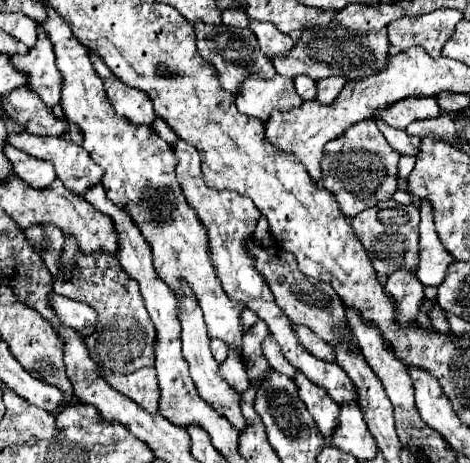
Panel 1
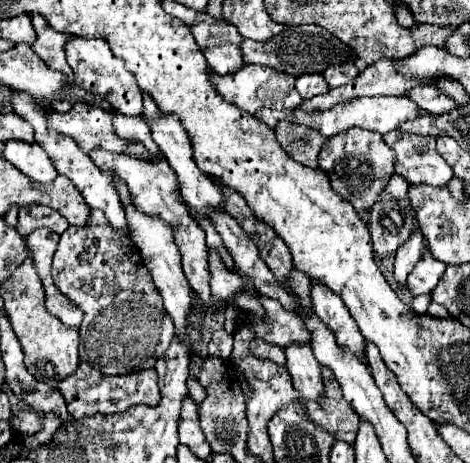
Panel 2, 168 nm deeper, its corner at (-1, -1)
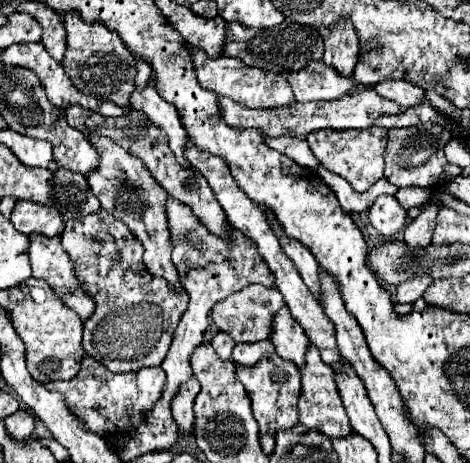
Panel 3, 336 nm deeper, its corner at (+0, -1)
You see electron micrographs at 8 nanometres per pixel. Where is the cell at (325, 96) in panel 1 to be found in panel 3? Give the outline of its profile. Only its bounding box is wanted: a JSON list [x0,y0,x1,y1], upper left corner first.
[323,20,359,78]

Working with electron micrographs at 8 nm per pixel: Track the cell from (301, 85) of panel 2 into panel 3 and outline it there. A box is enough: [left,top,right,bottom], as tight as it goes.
[289,64,355,102]

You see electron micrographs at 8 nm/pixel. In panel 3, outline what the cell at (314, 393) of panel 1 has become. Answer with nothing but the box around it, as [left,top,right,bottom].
[273,308,309,370]

